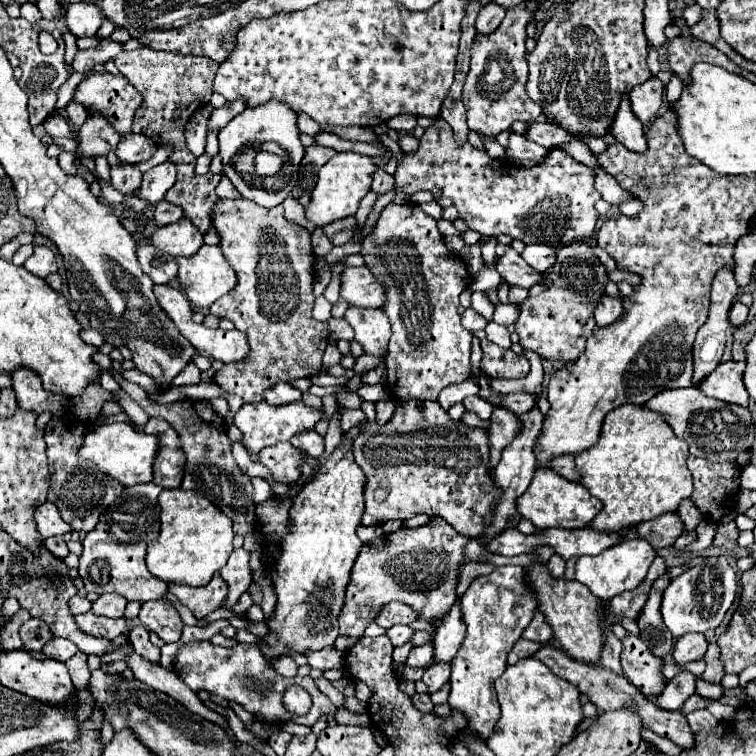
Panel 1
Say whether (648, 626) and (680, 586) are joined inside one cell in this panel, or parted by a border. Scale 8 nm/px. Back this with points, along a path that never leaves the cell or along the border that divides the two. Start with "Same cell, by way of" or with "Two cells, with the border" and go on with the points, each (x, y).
Two cells, with the border (671, 579), (669, 586), (663, 591), (660, 612), (667, 629), (669, 629), (675, 639)

